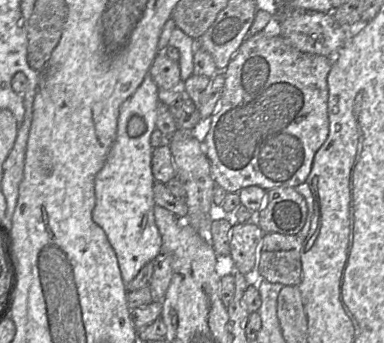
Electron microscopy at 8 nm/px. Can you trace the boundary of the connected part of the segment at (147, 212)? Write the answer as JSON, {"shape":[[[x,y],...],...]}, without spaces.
{"shape":[[[148,73],[135,93],[119,109],[115,140],[102,169],[95,177],[96,204],[92,218],[106,233],[113,247],[123,281],[133,280],[139,271],[161,253],[162,237],[154,217],[154,183],[151,134],[157,128],[158,87]]]}

